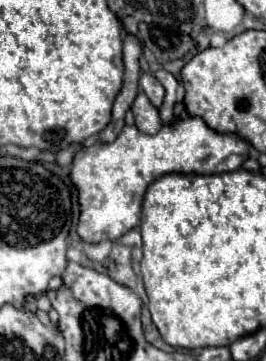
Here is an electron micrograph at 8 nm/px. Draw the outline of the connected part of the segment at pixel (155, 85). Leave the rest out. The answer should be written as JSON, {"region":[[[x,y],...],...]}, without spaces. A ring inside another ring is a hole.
{"region":[[[150,72],[140,76],[140,86],[142,86],[142,90],[146,92],[146,96],[150,98],[150,102],[154,106],[162,104],[162,100],[164,100],[164,86]]]}

